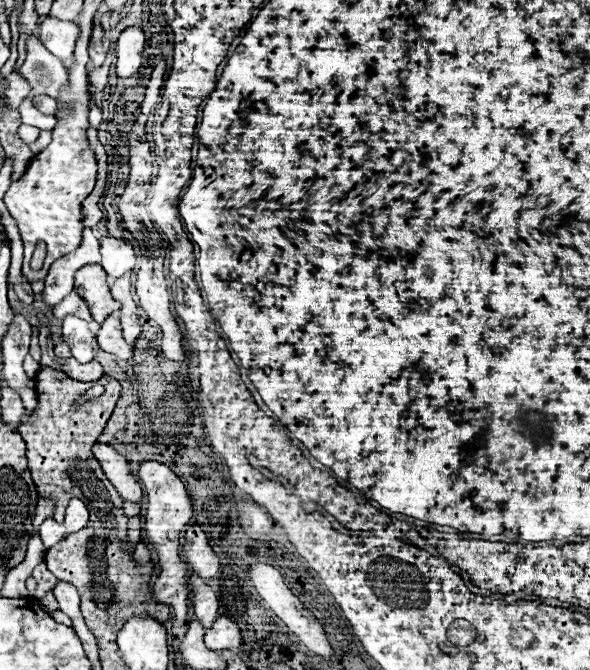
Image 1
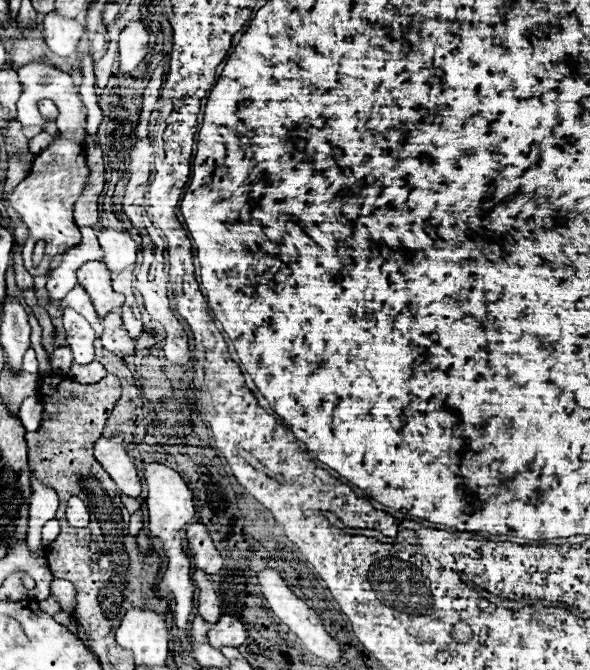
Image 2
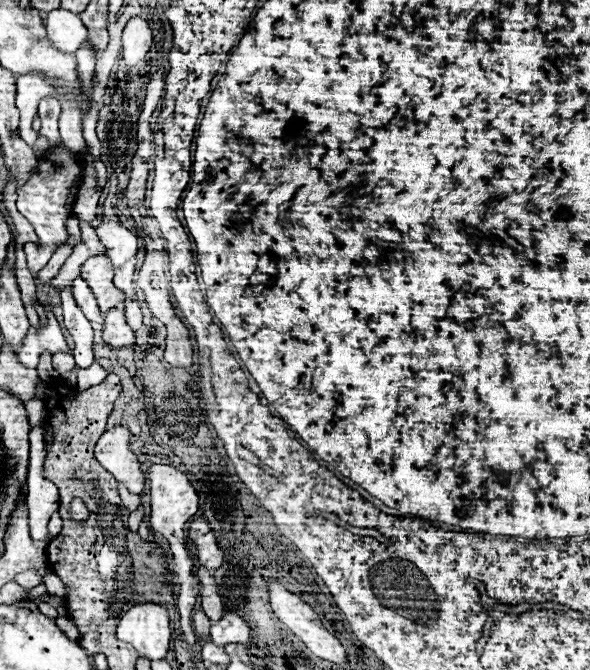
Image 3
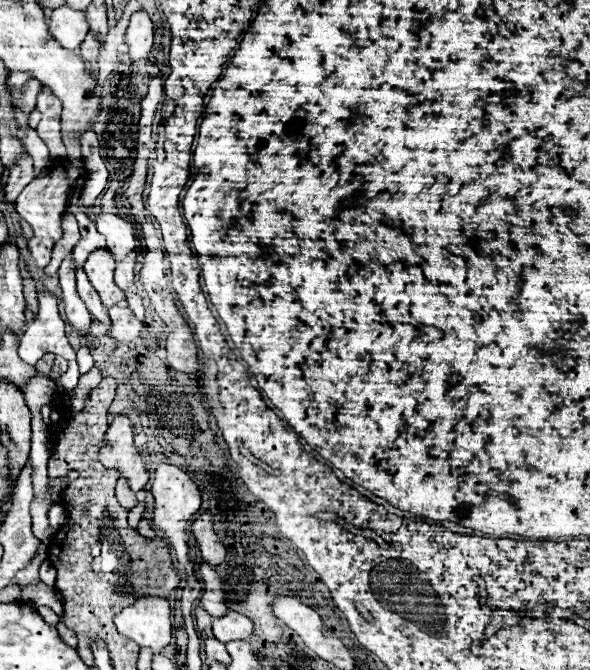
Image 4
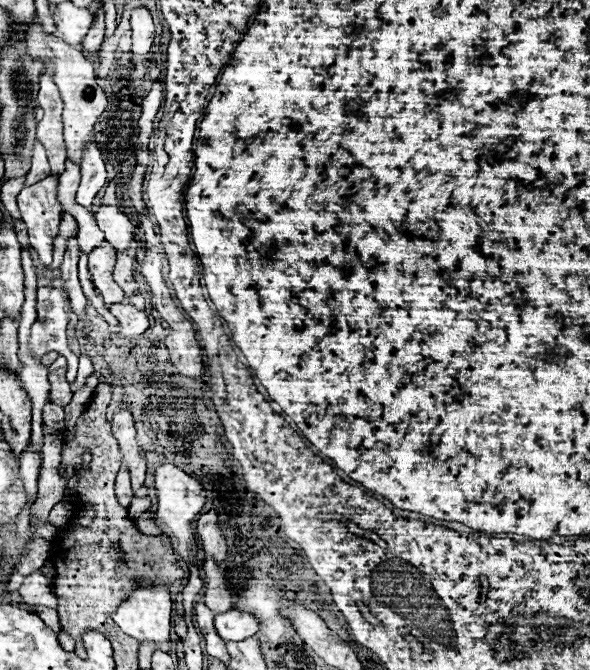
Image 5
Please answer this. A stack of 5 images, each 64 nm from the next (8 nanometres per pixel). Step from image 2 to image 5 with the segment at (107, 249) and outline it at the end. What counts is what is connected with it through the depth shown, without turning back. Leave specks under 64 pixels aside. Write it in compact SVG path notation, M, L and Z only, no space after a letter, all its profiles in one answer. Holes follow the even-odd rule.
M102 204L94 216L100 230L104 230L106 240L118 252L124 252L130 246L130 240L134 238L134 224L130 222L130 218L118 206L108 204Z

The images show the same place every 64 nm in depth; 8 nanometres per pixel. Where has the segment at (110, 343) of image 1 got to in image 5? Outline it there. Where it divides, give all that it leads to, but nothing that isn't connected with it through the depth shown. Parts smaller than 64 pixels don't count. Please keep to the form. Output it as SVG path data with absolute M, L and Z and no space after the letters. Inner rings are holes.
M124 300L118 304L110 306L110 312L120 320L120 336L122 338L136 338L140 334L144 334L150 326L148 316L144 310L138 310L132 302Z

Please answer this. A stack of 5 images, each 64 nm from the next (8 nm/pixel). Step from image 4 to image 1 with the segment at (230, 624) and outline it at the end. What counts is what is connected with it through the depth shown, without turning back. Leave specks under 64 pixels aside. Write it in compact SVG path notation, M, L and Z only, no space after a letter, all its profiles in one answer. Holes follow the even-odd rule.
M220 616L214 626L206 632L204 642L210 650L236 650L242 644L242 634L236 622L232 622L226 616Z

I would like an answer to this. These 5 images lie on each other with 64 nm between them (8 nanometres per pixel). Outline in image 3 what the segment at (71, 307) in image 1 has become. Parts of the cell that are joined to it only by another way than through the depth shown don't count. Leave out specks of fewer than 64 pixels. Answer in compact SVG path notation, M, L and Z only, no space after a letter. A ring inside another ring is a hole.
M78 276L72 284L72 292L74 292L74 300L78 302L80 308L84 308L84 314L90 322L98 322L98 324L104 324L104 314L100 312L98 308L98 302L92 294L92 290L88 288L88 284L84 282L82 276Z

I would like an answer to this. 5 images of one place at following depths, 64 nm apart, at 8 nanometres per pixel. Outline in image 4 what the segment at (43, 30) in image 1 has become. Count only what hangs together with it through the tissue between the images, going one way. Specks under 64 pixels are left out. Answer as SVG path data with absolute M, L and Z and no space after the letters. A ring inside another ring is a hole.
M66 4L52 10L48 26L50 26L50 34L56 36L58 42L68 50L80 48L80 44L84 42L88 30L90 30L84 12L72 10Z

